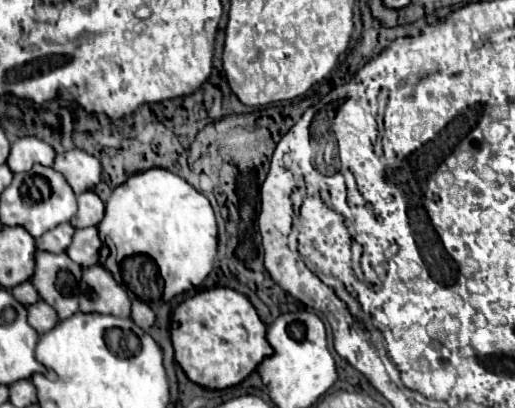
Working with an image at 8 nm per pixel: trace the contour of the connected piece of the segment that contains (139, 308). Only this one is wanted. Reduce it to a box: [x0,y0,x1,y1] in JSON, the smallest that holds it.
[131,299,155,331]

